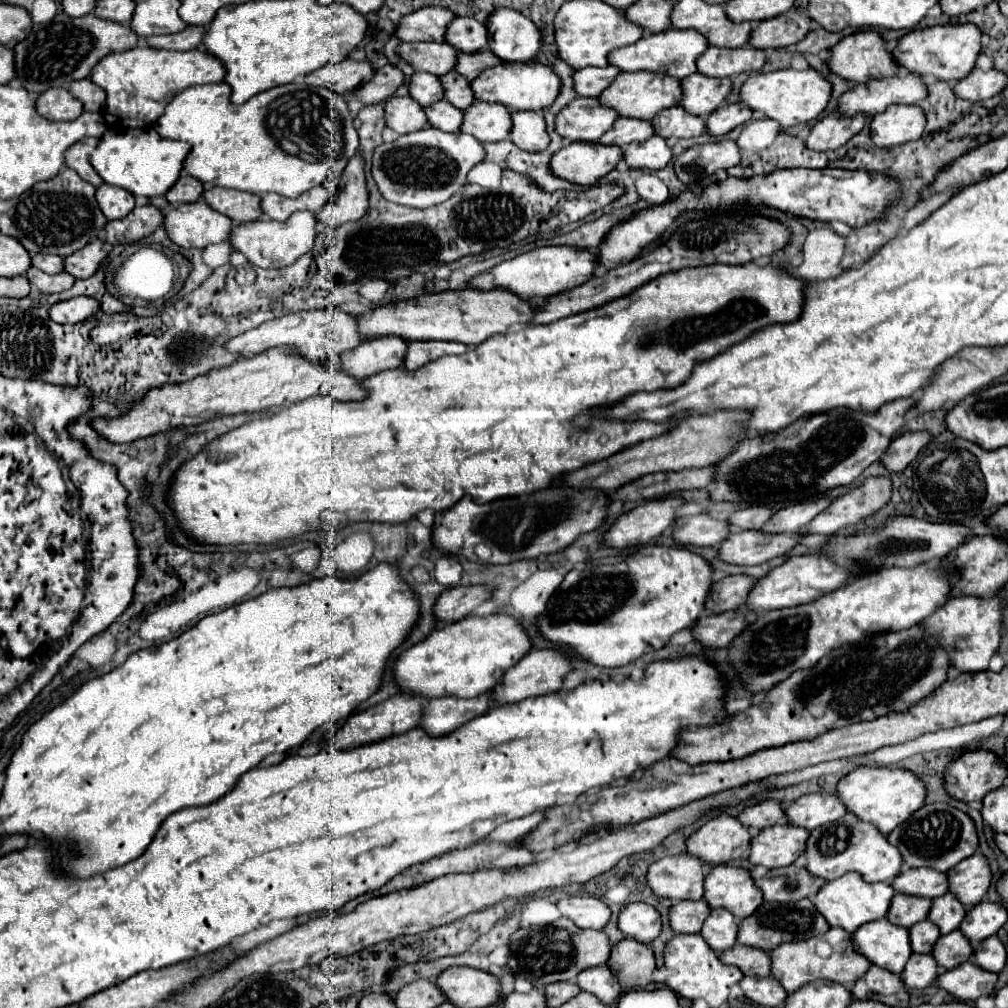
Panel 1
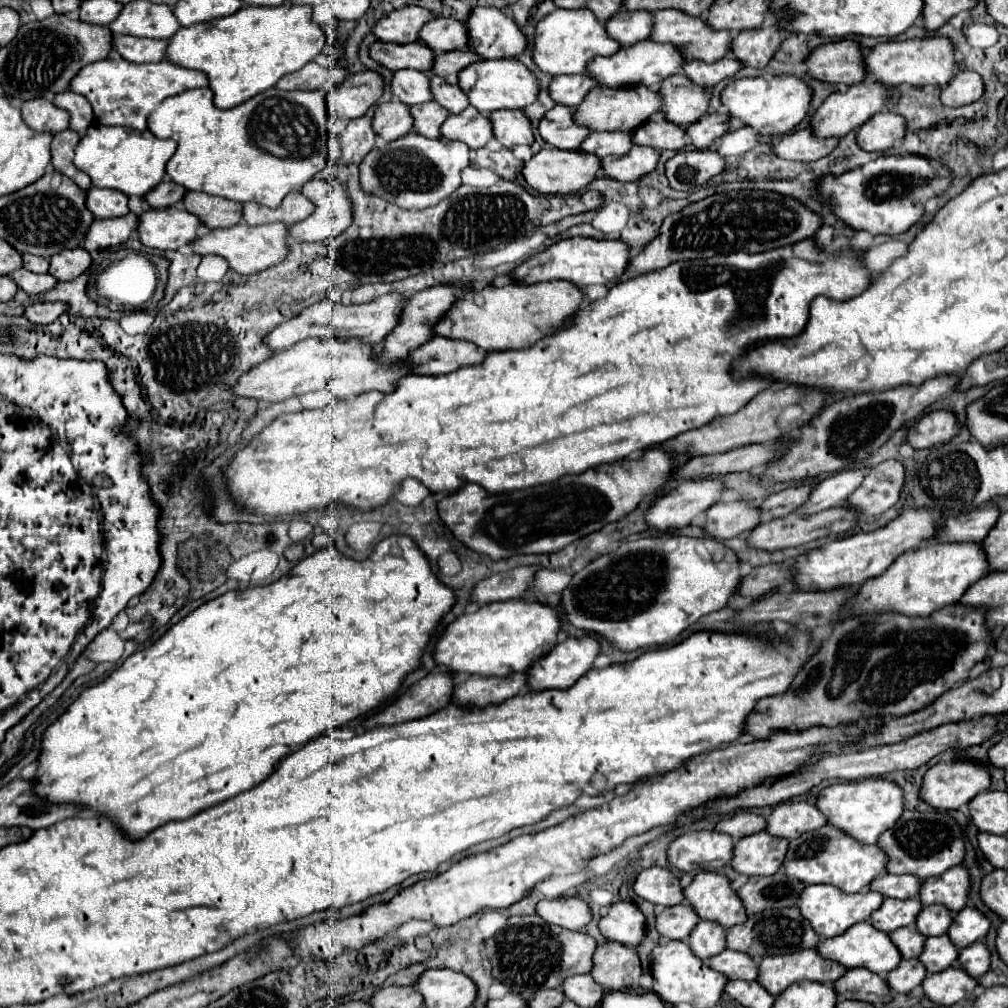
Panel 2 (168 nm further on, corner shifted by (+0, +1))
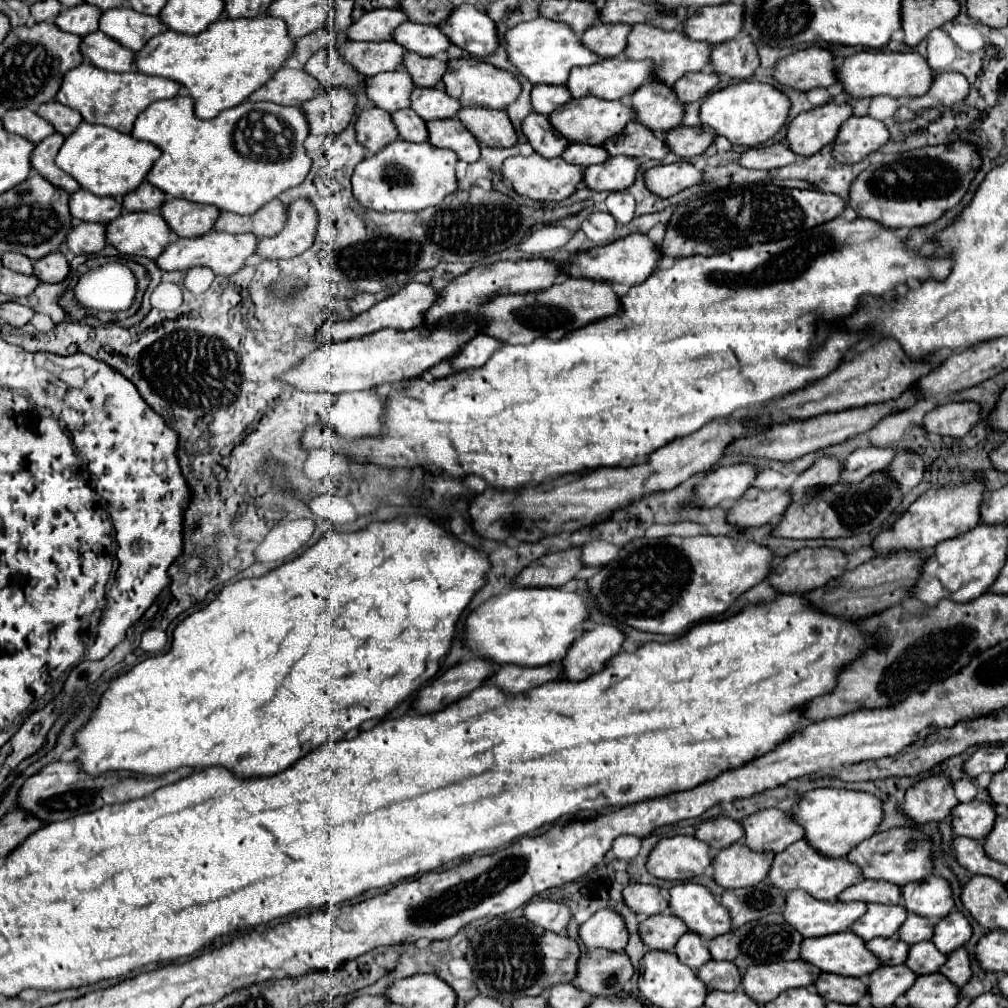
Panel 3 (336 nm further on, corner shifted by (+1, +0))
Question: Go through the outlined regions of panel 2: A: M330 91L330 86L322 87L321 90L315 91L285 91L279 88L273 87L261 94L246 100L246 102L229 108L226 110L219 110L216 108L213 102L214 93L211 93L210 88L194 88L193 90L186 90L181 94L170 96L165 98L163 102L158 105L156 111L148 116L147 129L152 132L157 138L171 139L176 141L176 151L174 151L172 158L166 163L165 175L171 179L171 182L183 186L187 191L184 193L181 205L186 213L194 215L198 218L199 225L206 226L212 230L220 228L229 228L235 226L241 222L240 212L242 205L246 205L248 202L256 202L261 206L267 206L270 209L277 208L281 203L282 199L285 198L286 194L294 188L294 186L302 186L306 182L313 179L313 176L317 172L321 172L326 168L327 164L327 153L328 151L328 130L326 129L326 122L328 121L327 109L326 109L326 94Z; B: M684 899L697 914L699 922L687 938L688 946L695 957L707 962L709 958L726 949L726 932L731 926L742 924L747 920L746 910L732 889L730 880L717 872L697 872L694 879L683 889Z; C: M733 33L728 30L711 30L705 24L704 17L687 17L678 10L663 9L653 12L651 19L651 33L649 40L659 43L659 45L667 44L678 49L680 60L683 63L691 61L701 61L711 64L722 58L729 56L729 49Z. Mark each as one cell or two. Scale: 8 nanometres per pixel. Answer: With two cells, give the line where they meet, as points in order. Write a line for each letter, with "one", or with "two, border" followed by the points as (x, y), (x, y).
A: two, border (187, 191), (197, 190), (210, 193), (228, 200), (237, 201), (241, 205)
B: two, border (699, 920), (713, 921), (726, 929)
C: one

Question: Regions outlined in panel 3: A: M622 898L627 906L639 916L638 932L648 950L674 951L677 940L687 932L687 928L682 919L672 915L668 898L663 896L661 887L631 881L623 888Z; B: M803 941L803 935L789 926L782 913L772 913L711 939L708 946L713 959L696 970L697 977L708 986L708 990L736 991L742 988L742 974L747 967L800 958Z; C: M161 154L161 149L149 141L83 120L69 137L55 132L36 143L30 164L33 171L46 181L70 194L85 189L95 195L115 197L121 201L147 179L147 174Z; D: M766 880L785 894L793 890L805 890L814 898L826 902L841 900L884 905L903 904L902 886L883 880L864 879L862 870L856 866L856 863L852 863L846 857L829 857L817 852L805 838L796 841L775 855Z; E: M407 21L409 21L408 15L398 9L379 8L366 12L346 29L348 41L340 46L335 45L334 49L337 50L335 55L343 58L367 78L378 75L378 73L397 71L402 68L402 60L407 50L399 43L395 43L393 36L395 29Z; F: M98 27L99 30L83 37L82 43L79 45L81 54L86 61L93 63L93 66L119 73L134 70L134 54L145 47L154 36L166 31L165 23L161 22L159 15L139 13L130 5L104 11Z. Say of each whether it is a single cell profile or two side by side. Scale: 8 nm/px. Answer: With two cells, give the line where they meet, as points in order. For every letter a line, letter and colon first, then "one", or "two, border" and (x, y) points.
A: two, border (670, 913), (654, 914), (639, 917)
B: two, border (713, 959), (728, 959), (742, 972)
C: two, border (66, 137), (54, 158), (54, 162), (82, 188)
D: two, border (863, 877), (855, 884), (845, 888), (838, 896), (839, 899)
E: two, border (348, 40), (371, 41), (393, 41)
F: two, border (99, 30), (115, 41), (127, 46), (134, 53)

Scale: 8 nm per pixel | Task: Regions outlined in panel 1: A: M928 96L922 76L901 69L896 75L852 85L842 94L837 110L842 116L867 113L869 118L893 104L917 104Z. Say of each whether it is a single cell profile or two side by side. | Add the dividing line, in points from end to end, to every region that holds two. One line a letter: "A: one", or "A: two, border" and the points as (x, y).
A: one

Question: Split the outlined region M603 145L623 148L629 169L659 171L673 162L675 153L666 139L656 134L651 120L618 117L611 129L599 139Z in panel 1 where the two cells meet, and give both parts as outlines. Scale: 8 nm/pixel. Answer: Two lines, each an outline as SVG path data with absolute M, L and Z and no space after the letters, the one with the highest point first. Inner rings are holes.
M618 117L611 129L599 139L603 145L624 148L630 143L646 141L656 134L651 120Z
M655 134L646 139L646 141L630 143L624 146L624 161L629 166L629 169L659 171L673 162L675 153L672 147L668 145L666 139L662 136Z

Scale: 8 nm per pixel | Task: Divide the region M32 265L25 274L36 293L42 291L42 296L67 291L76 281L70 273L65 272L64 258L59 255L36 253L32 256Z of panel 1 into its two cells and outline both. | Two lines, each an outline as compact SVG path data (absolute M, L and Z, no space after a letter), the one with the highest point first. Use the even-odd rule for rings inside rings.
M36 253L32 256L32 265L49 274L65 272L64 258L59 255Z
M33 266L25 274L36 293L39 294L39 291L42 291L42 296L67 291L76 281L76 278L68 272L49 274Z

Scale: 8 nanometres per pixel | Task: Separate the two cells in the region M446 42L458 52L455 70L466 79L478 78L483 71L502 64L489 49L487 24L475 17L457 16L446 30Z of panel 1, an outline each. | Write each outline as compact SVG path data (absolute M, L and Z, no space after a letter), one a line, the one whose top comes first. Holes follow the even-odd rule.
M457 16L446 30L446 42L459 52L474 53L489 48L487 24L475 17Z
M489 48L470 54L458 52L457 56L455 70L459 75L464 75L468 80L476 79L483 71L502 64L502 59L497 57Z

